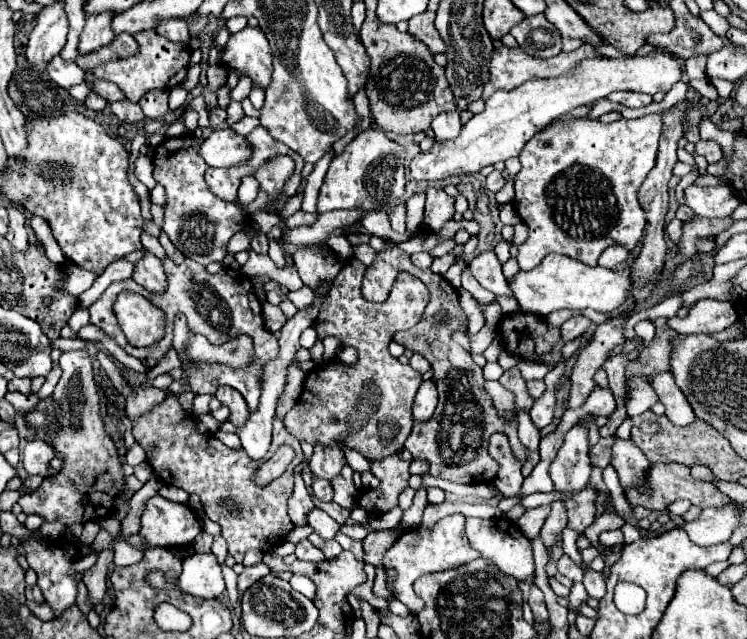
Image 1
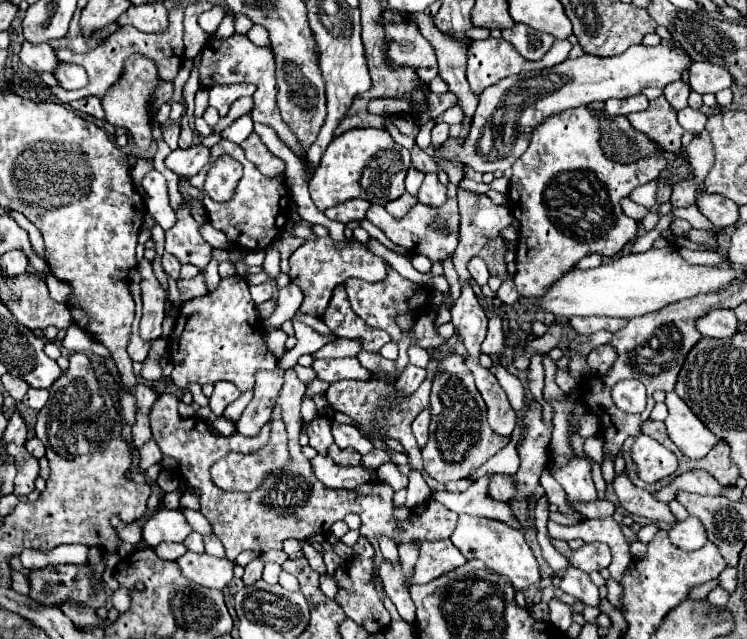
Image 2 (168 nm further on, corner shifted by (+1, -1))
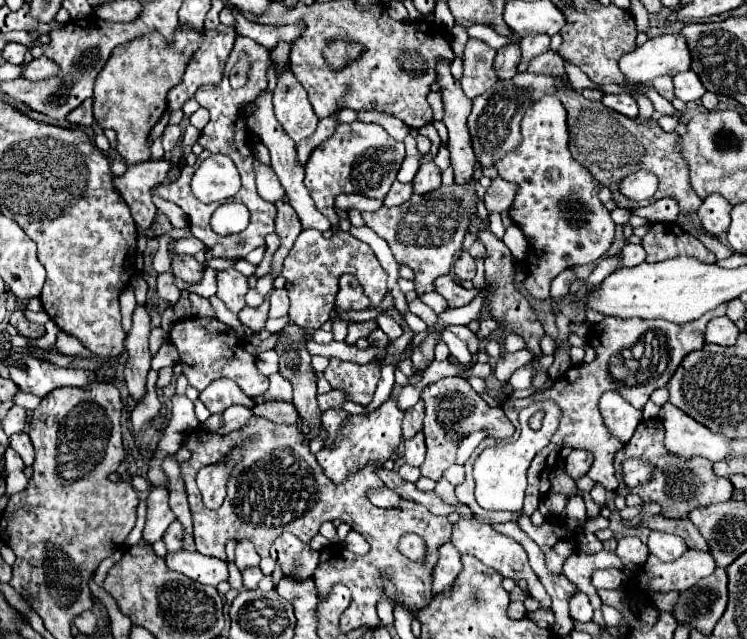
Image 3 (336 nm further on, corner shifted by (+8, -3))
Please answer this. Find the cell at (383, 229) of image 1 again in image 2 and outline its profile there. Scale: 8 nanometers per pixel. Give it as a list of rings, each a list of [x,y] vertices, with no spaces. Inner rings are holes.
[[[449,199],[445,205],[441,207],[427,207],[417,203],[407,215],[405,219],[395,219],[391,217],[383,205],[371,205],[371,209],[367,211],[367,219],[379,227],[393,243],[407,247],[411,253],[421,253],[427,255],[431,261],[443,261],[445,257],[449,257],[455,247],[457,247],[457,235],[459,235],[459,207],[457,201]]]

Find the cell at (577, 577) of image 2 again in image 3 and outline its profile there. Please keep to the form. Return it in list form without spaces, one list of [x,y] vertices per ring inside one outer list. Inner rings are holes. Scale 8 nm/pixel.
[[[576,593],[570,599],[570,615],[574,621],[588,623],[588,621],[592,621],[592,613],[594,613],[594,609],[592,609],[586,593]]]

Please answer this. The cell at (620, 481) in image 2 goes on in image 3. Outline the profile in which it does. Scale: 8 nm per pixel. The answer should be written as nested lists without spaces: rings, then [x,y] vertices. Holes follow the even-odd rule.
[[[650,517],[644,527],[648,529],[656,529],[656,531],[662,531],[662,533],[674,533],[674,535],[680,535],[688,549],[696,549],[696,551],[708,551],[708,543],[706,539],[700,535],[700,531],[688,521],[688,519],[666,519],[666,517]]]

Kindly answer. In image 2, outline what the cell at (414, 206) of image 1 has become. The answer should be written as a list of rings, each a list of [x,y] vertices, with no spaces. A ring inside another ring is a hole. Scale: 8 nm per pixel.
[[[409,169],[407,179],[405,179],[405,183],[407,183],[407,193],[411,193],[413,197],[417,197],[417,191],[419,191],[419,187],[421,187],[423,177],[425,177],[425,175],[423,175],[421,171],[417,171],[417,169]]]

